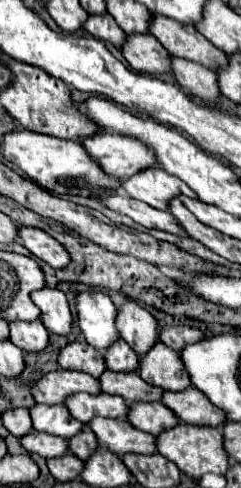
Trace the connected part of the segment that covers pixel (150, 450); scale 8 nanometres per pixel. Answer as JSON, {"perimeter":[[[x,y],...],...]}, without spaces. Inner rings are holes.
{"perimeter":[[[96,416],[88,422],[88,428],[98,438],[98,446],[114,454],[128,454],[128,452],[154,454],[156,452],[154,436],[132,428],[128,420],[122,420],[122,418],[110,420],[110,418]]]}

